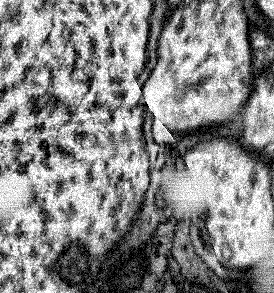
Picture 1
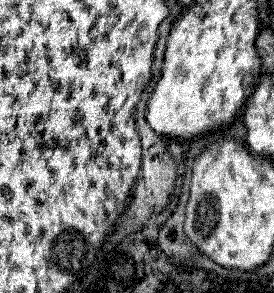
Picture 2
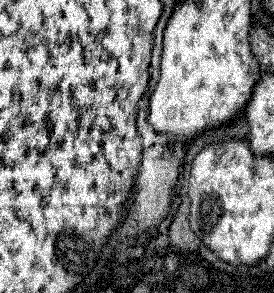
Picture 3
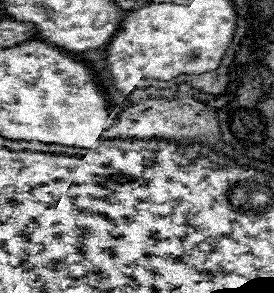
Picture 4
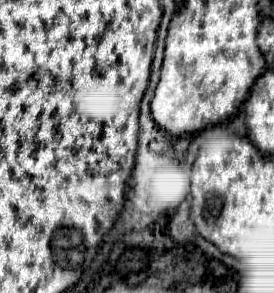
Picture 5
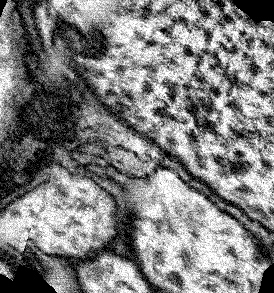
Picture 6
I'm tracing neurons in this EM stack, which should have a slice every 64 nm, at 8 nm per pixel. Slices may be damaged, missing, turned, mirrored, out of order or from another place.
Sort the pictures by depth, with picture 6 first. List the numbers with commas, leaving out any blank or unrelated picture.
6, 4, 5, 3, 2, 1

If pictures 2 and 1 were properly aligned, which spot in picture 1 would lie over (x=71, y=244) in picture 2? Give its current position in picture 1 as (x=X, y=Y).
(x=77, y=254)

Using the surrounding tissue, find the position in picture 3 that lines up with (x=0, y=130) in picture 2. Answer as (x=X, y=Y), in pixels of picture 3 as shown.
(x=6, y=136)

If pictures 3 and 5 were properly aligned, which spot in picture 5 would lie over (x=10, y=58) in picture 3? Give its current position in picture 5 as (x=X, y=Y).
(x=9, y=59)

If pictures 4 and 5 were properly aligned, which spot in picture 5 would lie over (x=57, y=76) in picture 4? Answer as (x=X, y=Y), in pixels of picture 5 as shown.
(x=225, y=81)

